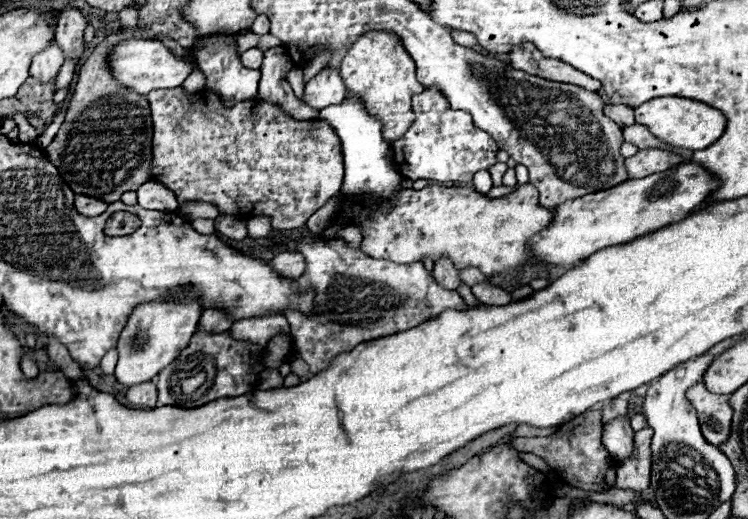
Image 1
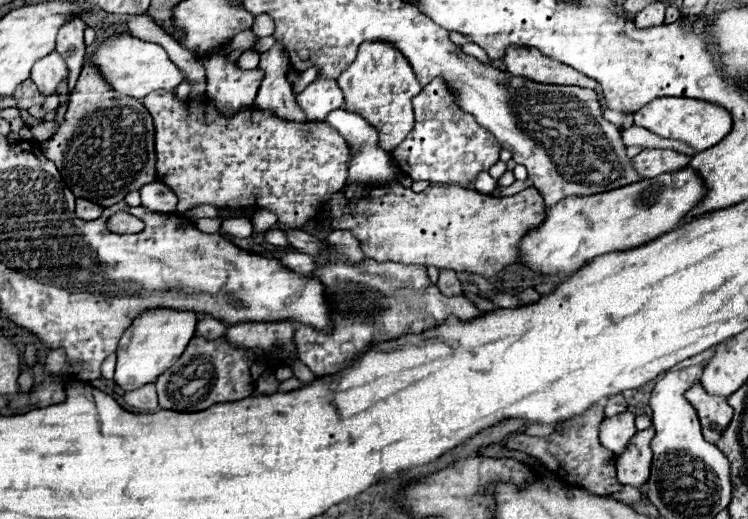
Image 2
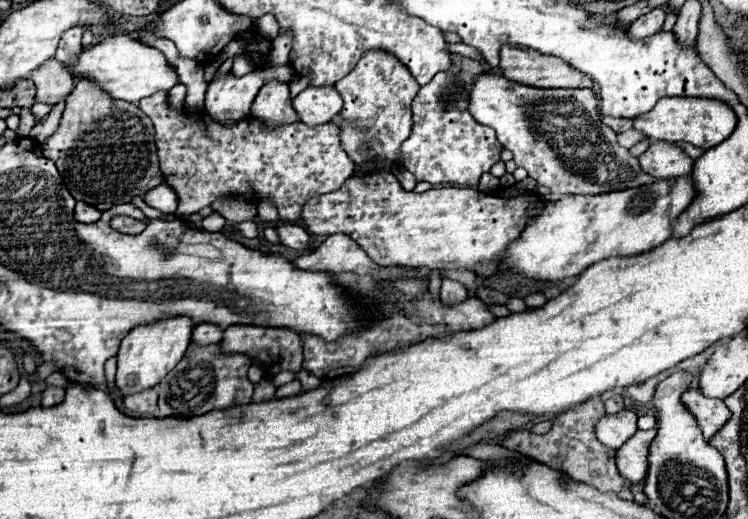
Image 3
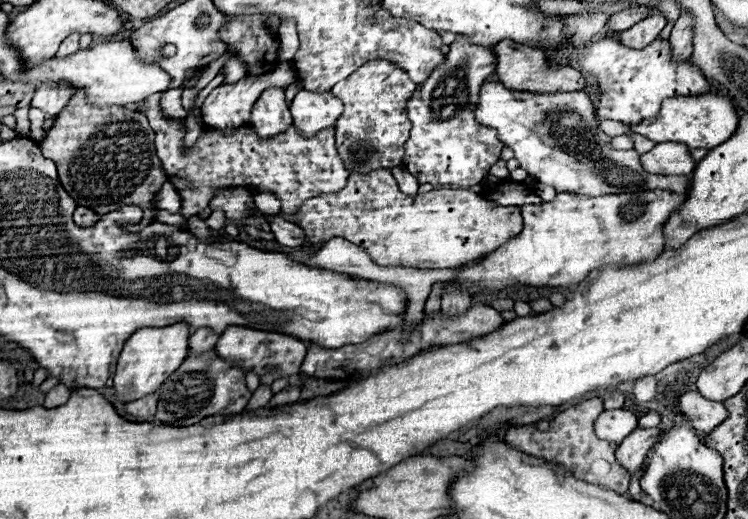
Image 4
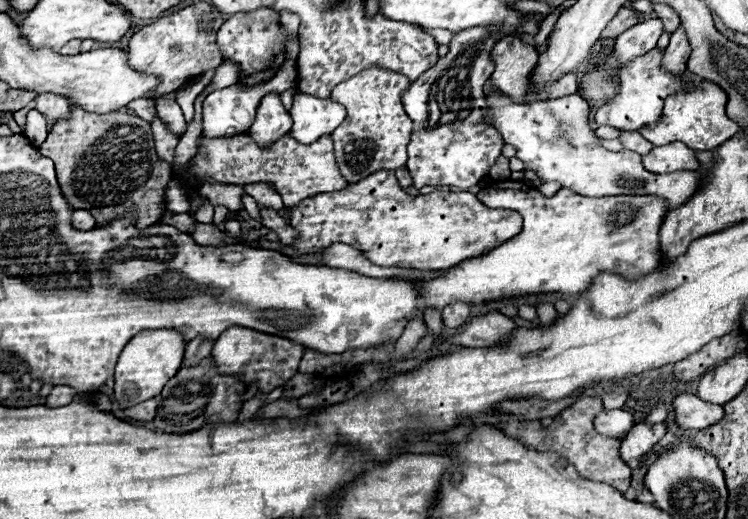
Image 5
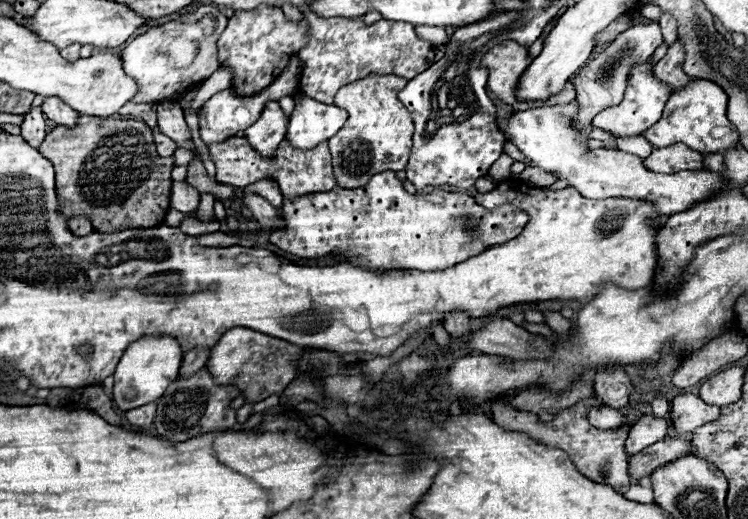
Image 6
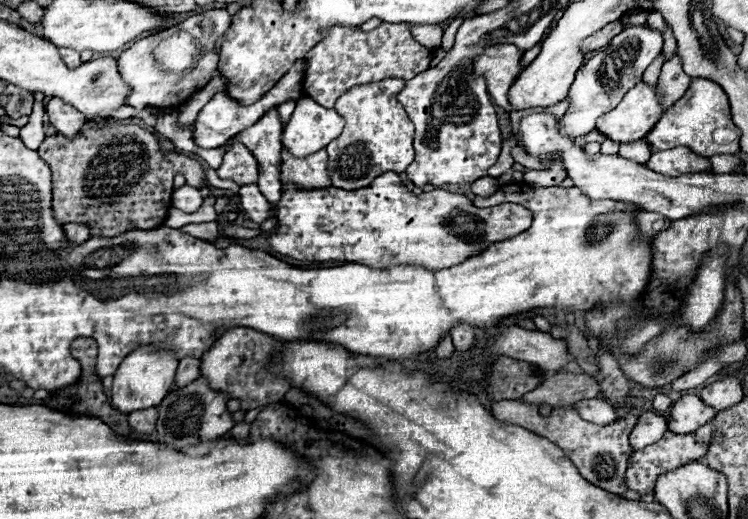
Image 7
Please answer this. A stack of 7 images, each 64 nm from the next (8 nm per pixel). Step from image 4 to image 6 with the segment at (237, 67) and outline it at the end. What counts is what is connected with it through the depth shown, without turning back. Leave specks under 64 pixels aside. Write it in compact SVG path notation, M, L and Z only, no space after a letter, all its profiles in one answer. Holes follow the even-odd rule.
M222 66L206 82L202 82L202 86L198 88L198 92L196 92L196 96L194 96L192 104L190 104L192 112L196 112L210 96L214 96L216 92L222 92L222 90L226 90L230 86L232 86L232 70L228 70L228 68Z

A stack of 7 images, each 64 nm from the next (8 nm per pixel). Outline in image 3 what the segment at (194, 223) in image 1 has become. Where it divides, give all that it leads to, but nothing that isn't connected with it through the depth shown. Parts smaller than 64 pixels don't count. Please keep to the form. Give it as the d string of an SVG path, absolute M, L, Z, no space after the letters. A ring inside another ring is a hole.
M216 212L202 220L202 230L206 230L206 232L220 232L224 226L226 226L226 220Z

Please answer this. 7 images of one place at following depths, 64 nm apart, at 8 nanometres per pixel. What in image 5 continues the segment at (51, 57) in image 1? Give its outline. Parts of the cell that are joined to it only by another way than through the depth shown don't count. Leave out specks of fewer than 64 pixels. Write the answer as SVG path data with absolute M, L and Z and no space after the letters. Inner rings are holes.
M38 94L36 96L36 110L42 112L50 120L68 118L70 100L66 96L58 96L58 94Z

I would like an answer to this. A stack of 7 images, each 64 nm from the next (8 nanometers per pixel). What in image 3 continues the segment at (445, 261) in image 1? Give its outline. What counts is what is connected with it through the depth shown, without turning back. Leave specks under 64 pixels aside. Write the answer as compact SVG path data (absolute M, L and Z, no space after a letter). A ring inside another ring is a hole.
M442 278L442 288L440 288L440 298L442 302L450 304L450 302L462 302L468 298L468 292L466 288L456 282L456 280L450 280L450 278Z

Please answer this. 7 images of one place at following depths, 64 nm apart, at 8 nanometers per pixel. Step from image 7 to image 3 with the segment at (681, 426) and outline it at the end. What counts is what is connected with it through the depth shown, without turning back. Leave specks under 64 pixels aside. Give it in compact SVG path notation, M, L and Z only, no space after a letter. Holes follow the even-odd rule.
M698 388L688 390L686 394L682 394L682 402L686 404L686 408L698 420L706 440L710 440L732 416L732 412L726 408L724 400L708 398Z

